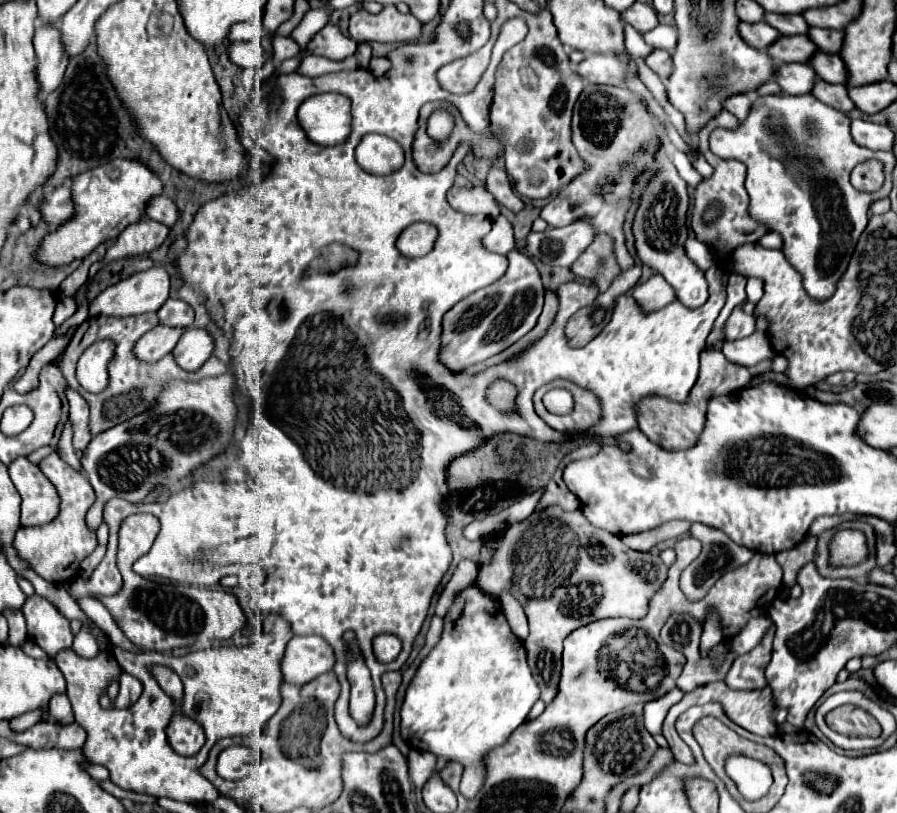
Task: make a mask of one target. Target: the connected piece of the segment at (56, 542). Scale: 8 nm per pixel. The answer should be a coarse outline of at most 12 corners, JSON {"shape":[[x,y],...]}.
{"shape":[[57,453],[39,467],[59,493],[47,525],[15,533],[45,581],[71,583],[97,547],[95,493]]}

